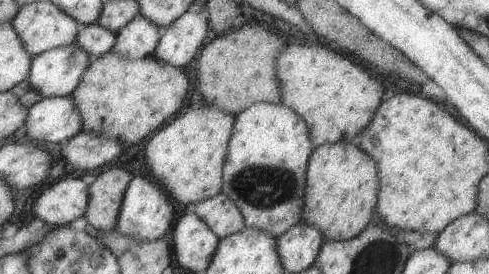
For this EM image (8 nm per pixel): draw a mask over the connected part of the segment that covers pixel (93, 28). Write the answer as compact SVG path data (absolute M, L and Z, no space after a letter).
M99 23L79 25L76 43L91 58L107 54L116 43L116 34L103 28Z

